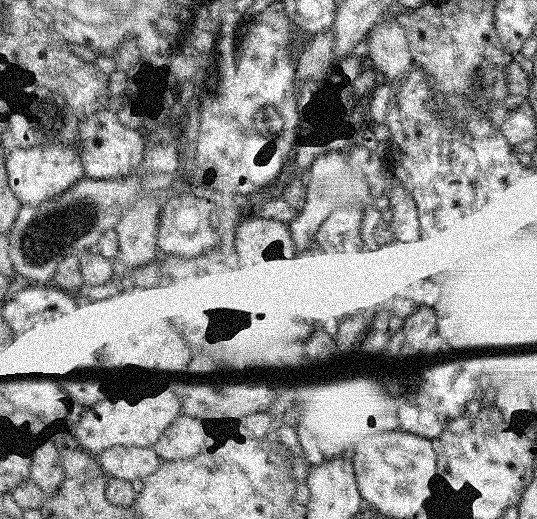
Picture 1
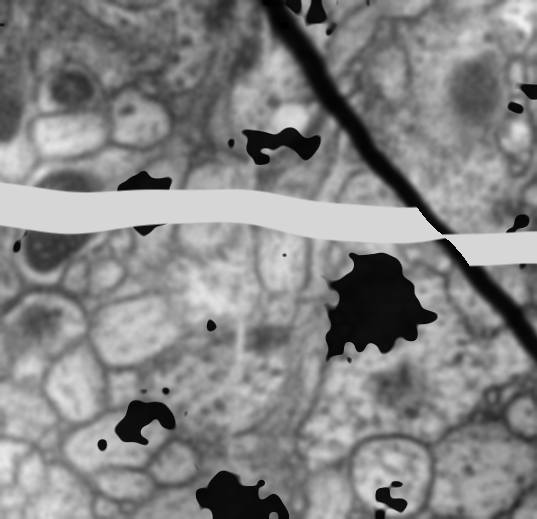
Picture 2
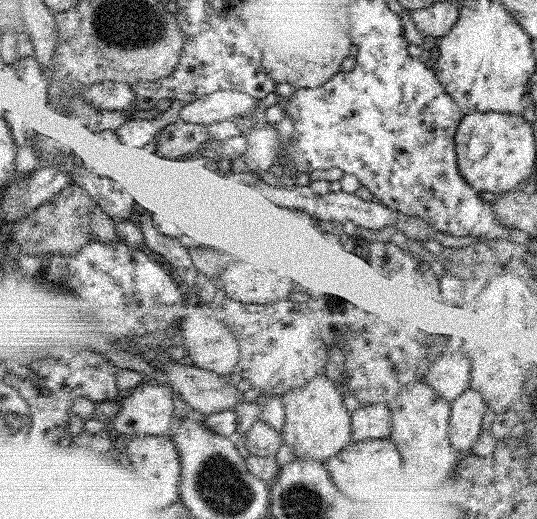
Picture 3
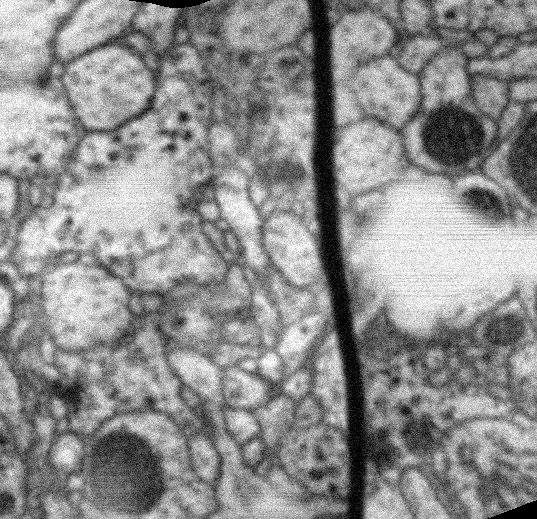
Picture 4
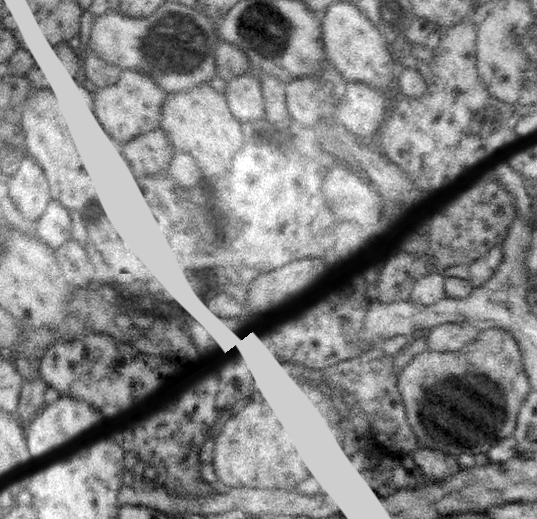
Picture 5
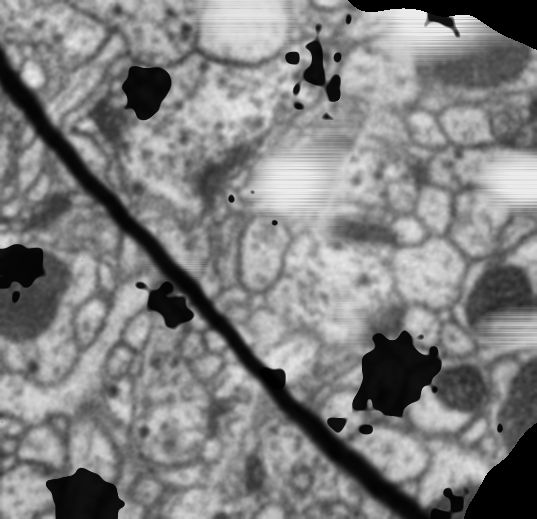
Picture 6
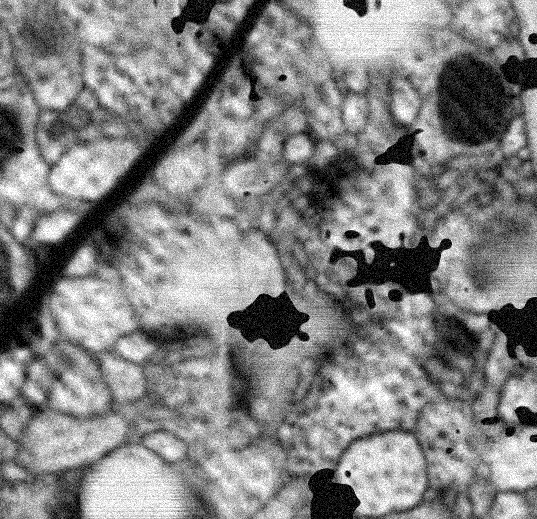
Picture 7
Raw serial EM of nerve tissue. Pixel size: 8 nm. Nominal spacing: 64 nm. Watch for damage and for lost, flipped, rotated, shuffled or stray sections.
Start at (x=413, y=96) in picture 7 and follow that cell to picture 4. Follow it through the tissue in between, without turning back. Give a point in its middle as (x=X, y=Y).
(x=204, y=462)

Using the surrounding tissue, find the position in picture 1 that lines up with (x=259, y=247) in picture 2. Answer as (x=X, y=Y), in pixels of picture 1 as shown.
(x=241, y=246)

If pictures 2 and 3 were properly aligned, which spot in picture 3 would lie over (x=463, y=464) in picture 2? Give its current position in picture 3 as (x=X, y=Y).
(x=480, y=79)

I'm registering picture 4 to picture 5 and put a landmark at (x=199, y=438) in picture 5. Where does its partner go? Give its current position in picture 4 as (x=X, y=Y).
(x=84, y=248)

